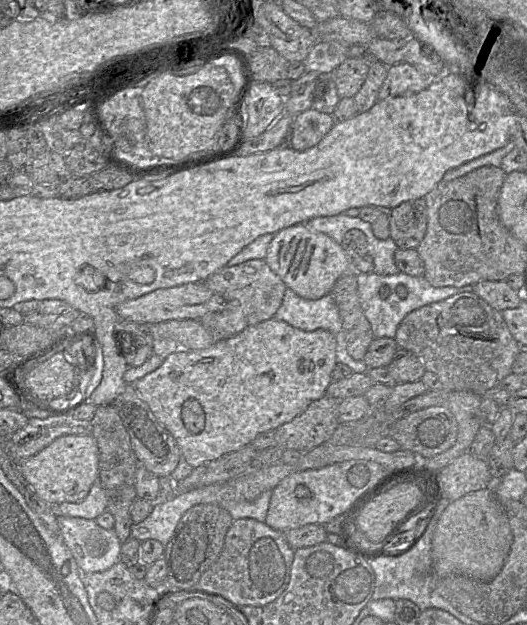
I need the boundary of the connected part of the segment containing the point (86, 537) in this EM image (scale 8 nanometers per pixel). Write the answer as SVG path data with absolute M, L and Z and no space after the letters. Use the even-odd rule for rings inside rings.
M57 516L59 537L70 550L80 572L102 572L120 560L121 542L113 529L100 527L95 520Z

